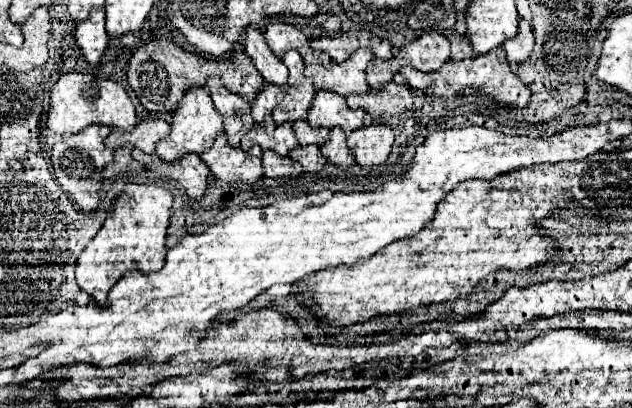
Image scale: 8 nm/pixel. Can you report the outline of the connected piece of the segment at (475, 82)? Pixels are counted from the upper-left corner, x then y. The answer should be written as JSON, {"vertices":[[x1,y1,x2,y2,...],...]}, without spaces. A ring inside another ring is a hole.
{"vertices":[[497,48,485,56,477,56,477,58,467,58,467,60,459,60,459,62,445,62,445,66,441,66,437,72,429,72,423,74,415,68,401,68,399,74,407,80,407,84,413,90,421,90,429,96,439,96,439,98,459,98,459,96,471,96,471,94,479,94,485,92,489,94,495,102,499,104,507,104,507,106,515,106,515,108,525,108,529,104,531,92,529,88,511,72,511,66,505,58,505,50]]}

